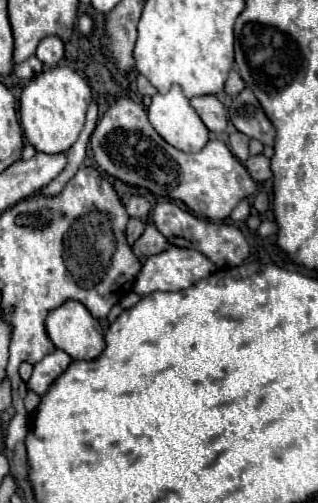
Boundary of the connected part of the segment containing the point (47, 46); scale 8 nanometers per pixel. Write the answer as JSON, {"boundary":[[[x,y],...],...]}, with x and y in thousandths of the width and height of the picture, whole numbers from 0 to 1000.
{"boundary":[[[142,72],[123,83],[110,111],[154,135],[154,131],[186,127],[186,119],[198,115],[198,103],[204,103],[204,87],[186,72]]]}

